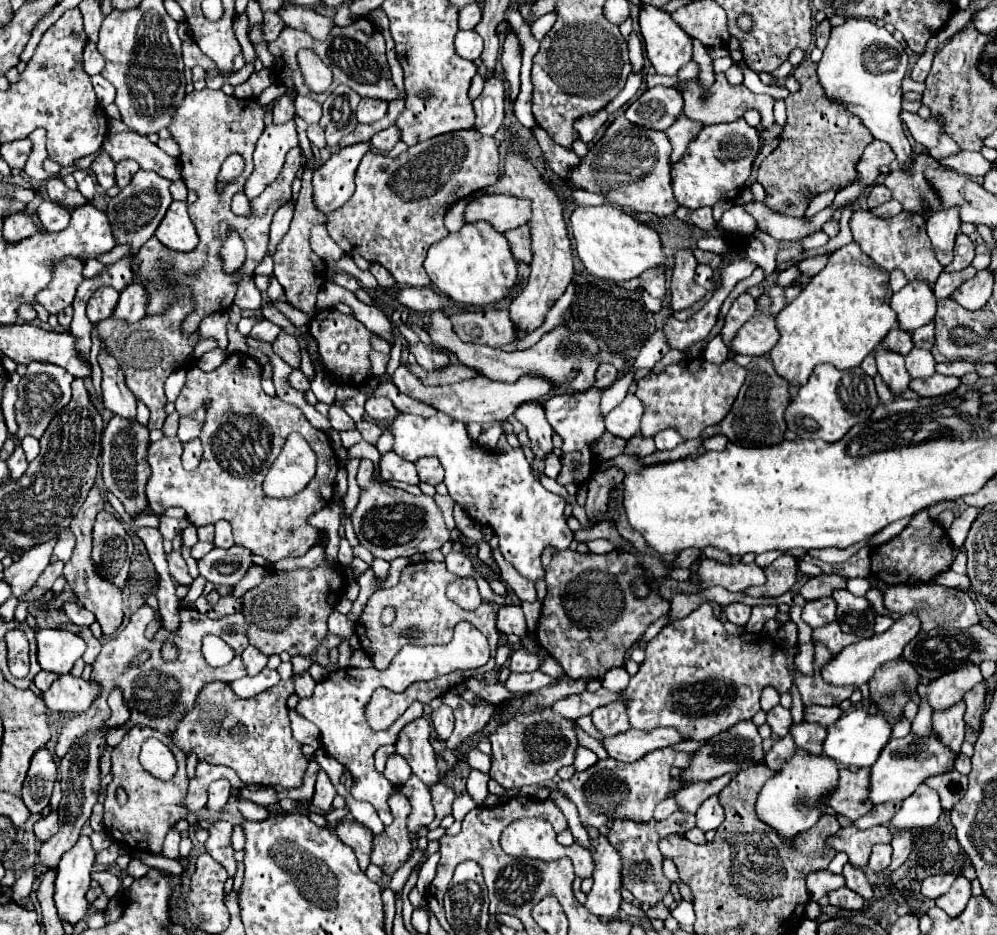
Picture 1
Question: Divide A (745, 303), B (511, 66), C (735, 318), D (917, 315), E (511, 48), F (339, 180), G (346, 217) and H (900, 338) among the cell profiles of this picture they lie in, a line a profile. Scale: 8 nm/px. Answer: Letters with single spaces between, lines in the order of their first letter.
A C
B E
D
F
G
H

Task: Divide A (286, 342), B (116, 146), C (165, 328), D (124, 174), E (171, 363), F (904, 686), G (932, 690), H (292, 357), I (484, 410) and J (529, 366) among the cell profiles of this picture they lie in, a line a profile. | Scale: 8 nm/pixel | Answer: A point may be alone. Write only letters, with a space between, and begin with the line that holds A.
A H
B
C E
D
F
G
I
J

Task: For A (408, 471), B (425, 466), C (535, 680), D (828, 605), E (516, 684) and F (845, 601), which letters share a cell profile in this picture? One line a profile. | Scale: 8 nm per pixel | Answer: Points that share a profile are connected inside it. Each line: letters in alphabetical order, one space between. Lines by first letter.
A
B
C E
D
F

